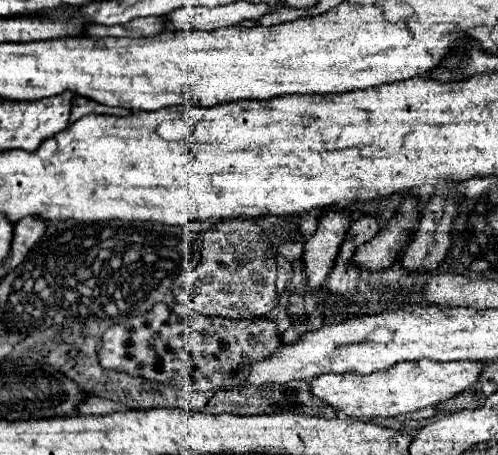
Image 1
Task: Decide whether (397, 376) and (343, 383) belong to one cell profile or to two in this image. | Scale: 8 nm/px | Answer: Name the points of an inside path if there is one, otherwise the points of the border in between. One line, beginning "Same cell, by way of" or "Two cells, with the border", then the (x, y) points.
Same cell, by way of (370, 391)

